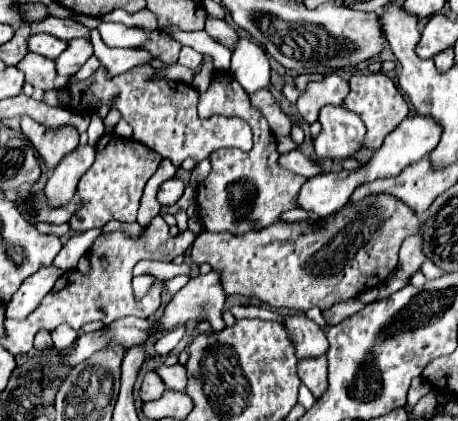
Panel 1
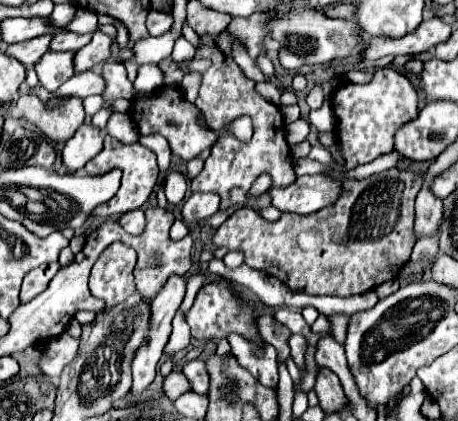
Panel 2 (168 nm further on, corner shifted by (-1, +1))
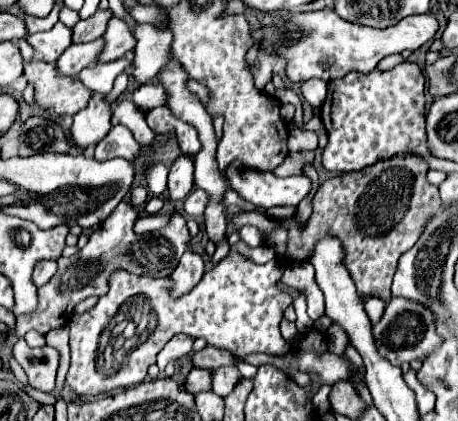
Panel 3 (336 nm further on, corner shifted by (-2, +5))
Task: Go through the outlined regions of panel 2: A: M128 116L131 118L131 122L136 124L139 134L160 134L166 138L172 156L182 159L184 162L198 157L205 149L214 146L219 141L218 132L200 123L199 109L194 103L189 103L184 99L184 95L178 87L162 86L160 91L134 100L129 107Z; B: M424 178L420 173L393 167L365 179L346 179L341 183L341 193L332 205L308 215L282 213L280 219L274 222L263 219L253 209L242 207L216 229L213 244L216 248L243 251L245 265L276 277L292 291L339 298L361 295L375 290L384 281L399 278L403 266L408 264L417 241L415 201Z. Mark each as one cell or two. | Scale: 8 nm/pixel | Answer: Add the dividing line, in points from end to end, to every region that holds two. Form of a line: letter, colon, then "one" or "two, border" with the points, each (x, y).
A: one
B: one

